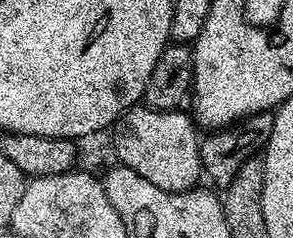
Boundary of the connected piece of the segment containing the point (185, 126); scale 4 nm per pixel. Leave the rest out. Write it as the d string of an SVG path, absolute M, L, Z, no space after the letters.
M138 104L117 119L111 133L118 163L155 184L155 188L178 194L194 189L200 183L197 181L202 181L199 130L184 109L154 110L151 106Z

